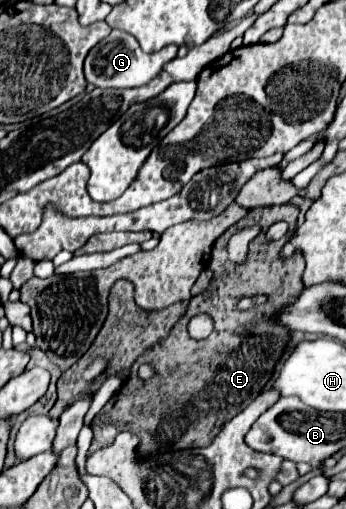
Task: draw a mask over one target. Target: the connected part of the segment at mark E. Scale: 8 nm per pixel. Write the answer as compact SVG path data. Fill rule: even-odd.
M291 204L283 206L267 206L267 208L251 208L249 214L233 224L223 236L219 236L213 246L209 268L213 270L213 280L203 294L191 298L185 316L173 326L169 338L155 344L133 364L129 380L123 388L111 398L103 410L93 420L93 442L89 454L97 448L109 446L111 440L121 432L129 430L139 438L137 452L141 458L147 458L155 452L171 452L171 450L187 450L187 448L203 448L209 446L217 432L231 420L235 414L245 410L249 402L263 390L273 372L275 360L281 356L289 334L283 328L275 328L269 324L269 314L279 310L279 306L287 304L297 292L303 288L303 270L305 260L301 254L295 254L289 260L279 258L279 250L285 240L267 242L265 230L279 220L287 220L291 228L295 228L299 210ZM259 224L261 232L249 244L249 258L241 266L233 266L227 260L227 240L241 228ZM265 294L267 304L263 310L237 310L237 302L241 296L257 296ZM199 312L209 312L215 322L215 330L205 340L193 340L187 334L187 322L191 316ZM139 366L153 366L155 376L149 380L139 380Z

